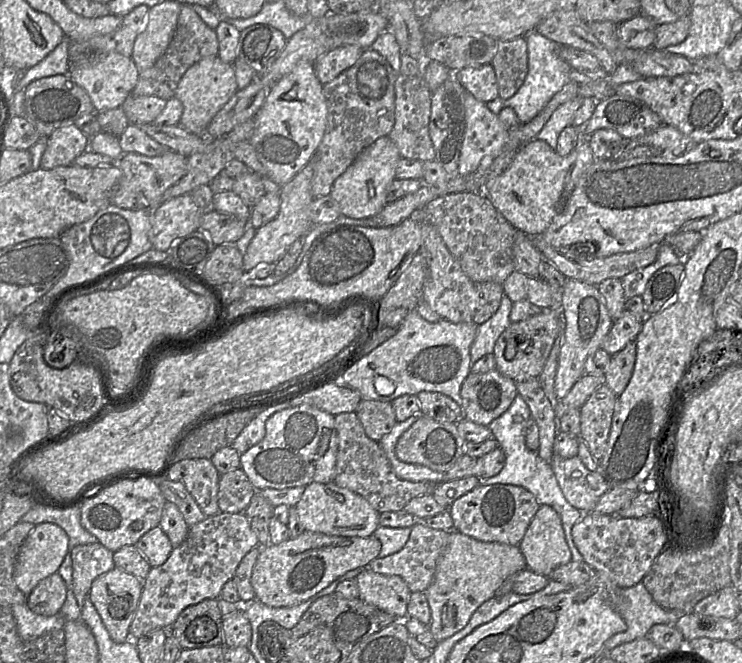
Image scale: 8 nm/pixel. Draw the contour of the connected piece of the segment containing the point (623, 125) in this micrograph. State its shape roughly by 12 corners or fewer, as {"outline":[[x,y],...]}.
{"outline":[[614,95],[584,124],[590,137],[612,129],[629,140],[662,125],[642,101]]}

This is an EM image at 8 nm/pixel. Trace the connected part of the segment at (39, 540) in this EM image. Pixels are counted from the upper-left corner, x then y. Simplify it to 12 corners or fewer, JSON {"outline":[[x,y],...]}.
{"outline":[[37,525],[17,555],[14,581],[28,597],[58,572],[69,537]]}

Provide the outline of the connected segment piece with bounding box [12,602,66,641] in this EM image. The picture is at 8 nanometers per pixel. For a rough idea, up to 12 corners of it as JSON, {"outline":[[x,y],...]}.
{"outline":[[27,602],[12,606],[19,636],[32,641],[63,629],[60,612],[34,613]]}

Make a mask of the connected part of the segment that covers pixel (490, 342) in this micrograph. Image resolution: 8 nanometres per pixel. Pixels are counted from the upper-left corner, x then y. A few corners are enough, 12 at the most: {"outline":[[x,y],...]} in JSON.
{"outline":[[504,294],[497,312],[478,326],[472,365],[493,352],[511,324],[513,302]]}

